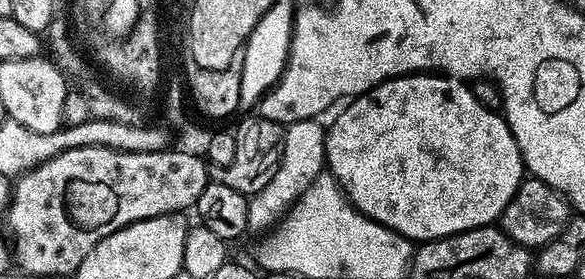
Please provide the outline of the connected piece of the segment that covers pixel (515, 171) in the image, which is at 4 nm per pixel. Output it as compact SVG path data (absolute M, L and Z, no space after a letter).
M414 73L396 79L387 79L378 87L373 87L365 94L356 96L350 108L342 115L336 116L332 122L334 123L328 124L325 136L325 161L333 178L340 183L341 190L357 210L362 211L368 219L382 223L383 226L399 232L410 241L442 239L448 235L458 235L464 231L470 231L476 227L488 227L496 224L503 211L507 209L509 202L515 197L521 180L527 175L521 150L511 133L509 124L505 122L504 114L488 111L464 82L440 73Z

